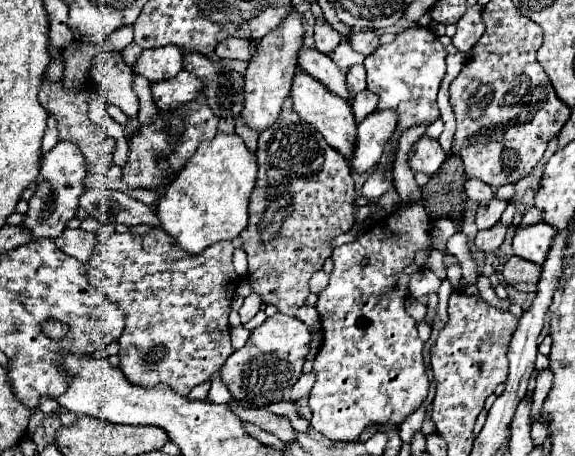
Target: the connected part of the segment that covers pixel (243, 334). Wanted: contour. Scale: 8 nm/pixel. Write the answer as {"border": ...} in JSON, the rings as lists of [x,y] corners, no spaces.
{"border":[[[243,325],[233,327],[233,329],[231,329],[231,341],[233,341],[233,347],[235,347],[235,349],[241,349],[241,347],[247,343],[249,335],[251,335],[251,333],[249,333]]]}

